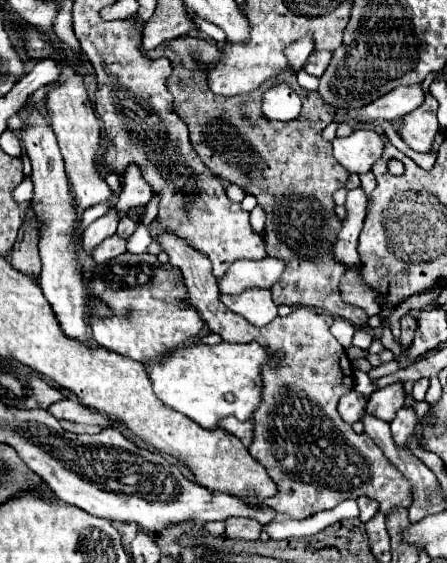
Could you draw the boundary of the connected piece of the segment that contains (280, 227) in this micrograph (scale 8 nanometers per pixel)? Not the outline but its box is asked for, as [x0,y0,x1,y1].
[141,37,365,327]

